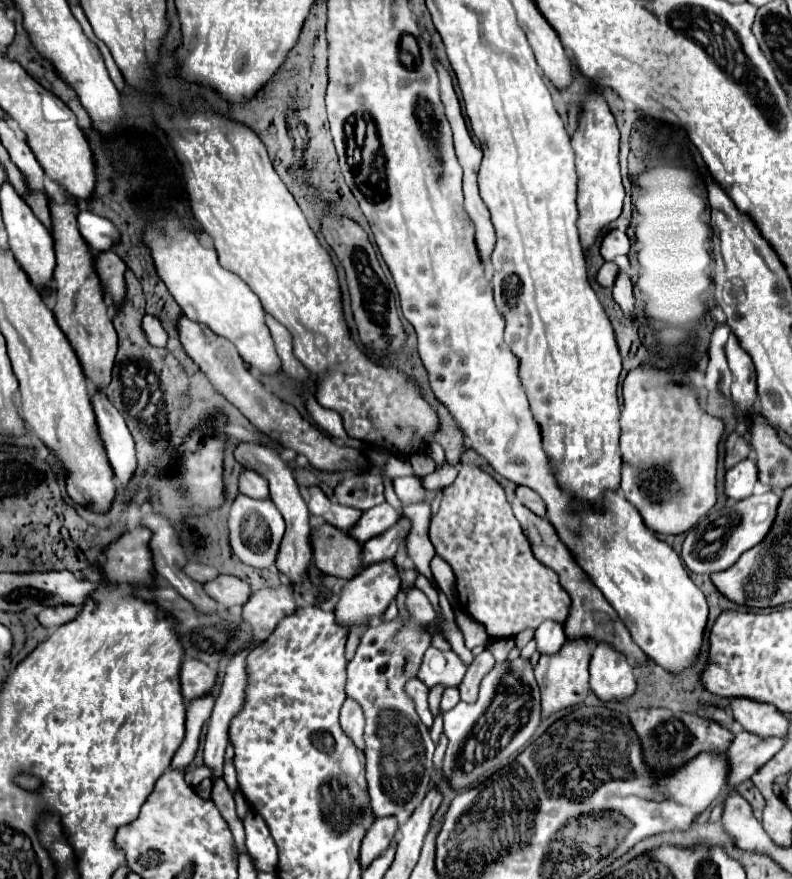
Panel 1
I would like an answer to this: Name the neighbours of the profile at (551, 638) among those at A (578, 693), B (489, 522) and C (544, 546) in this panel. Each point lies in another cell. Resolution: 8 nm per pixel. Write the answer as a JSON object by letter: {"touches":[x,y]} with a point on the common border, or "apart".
{"A":{"touches":[557,651]},"B":{"touches":[549,619]},"C":{"touches":[564,630]}}

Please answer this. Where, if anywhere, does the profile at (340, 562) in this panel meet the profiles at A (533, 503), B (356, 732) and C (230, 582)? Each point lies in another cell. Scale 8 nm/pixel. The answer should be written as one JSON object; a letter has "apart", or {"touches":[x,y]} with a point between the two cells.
{"A":"apart","B":"apart","C":"apart"}

